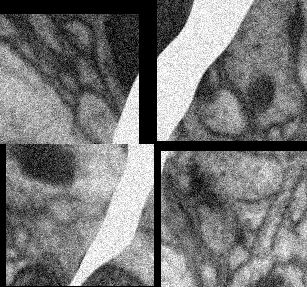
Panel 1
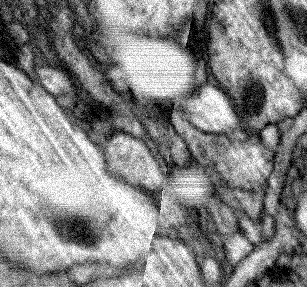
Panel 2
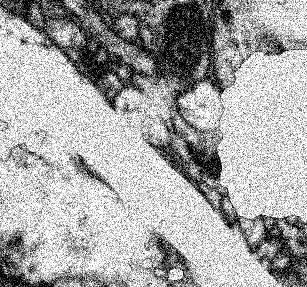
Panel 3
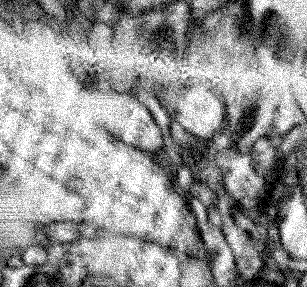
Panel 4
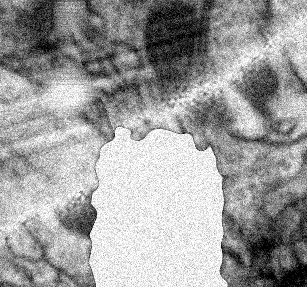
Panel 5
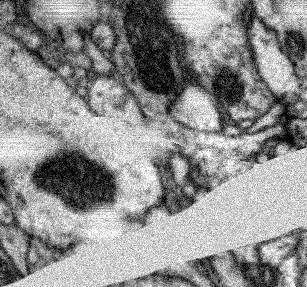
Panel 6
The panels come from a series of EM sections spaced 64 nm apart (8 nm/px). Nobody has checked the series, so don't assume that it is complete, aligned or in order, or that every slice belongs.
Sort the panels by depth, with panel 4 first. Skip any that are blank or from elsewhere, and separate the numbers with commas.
4, 3, 2, 1, 6, 5

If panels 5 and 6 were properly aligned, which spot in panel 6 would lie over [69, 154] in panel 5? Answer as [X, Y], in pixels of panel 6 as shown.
[30, 102]

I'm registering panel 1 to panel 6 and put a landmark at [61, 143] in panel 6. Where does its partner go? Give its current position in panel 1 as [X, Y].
[17, 135]

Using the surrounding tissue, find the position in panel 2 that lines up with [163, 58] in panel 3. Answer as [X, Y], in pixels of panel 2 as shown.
[152, 107]

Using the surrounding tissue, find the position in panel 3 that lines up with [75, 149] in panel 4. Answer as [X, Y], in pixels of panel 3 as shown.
[57, 187]

